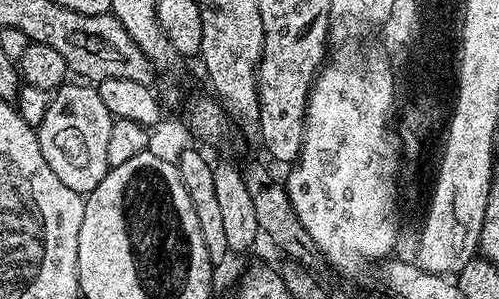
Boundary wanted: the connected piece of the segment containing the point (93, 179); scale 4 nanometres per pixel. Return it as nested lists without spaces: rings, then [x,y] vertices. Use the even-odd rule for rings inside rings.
[[[68,81],[54,92],[45,117],[37,128],[41,153],[49,169],[53,169],[64,185],[69,185],[69,189],[81,196],[90,195],[107,176],[112,118],[94,86],[83,81]]]

